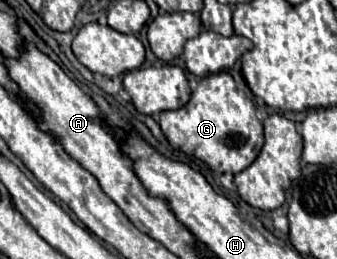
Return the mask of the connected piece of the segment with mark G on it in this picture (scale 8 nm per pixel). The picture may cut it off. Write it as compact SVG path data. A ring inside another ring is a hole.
M213 73L199 81L189 103L175 111L163 111L159 125L173 149L201 159L215 173L239 173L247 169L263 147L263 125L255 117L255 105L237 91L229 73Z

